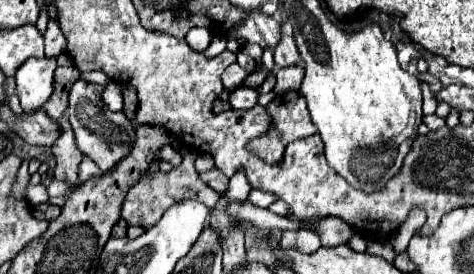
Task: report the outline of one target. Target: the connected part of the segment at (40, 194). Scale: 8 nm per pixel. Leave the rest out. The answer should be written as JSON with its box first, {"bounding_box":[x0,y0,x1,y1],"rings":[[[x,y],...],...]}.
{"bounding_box":[27,185,49,205],"rings":[[[29,185],[27,187],[27,199],[33,201],[35,205],[41,205],[41,203],[49,203],[49,195],[47,195],[47,189],[43,185]]]}

